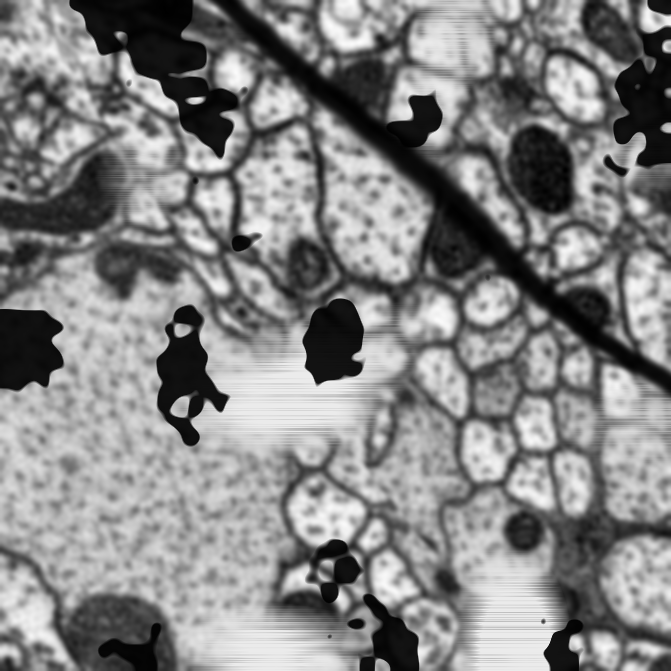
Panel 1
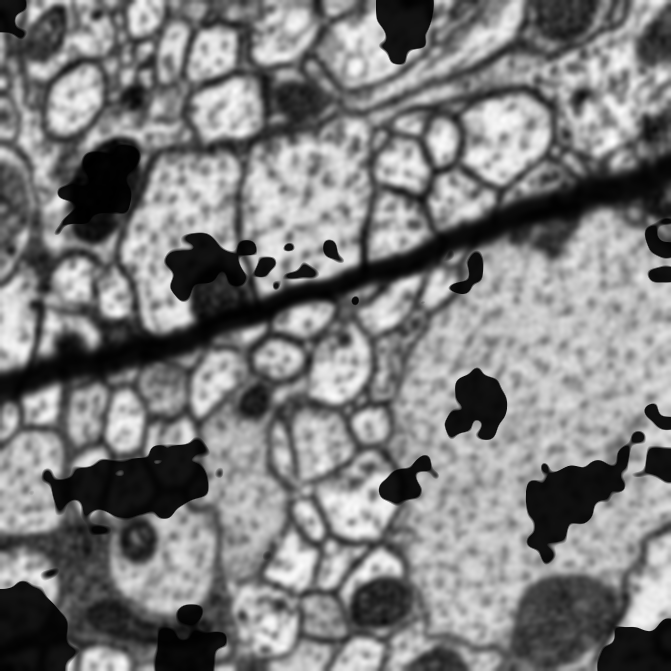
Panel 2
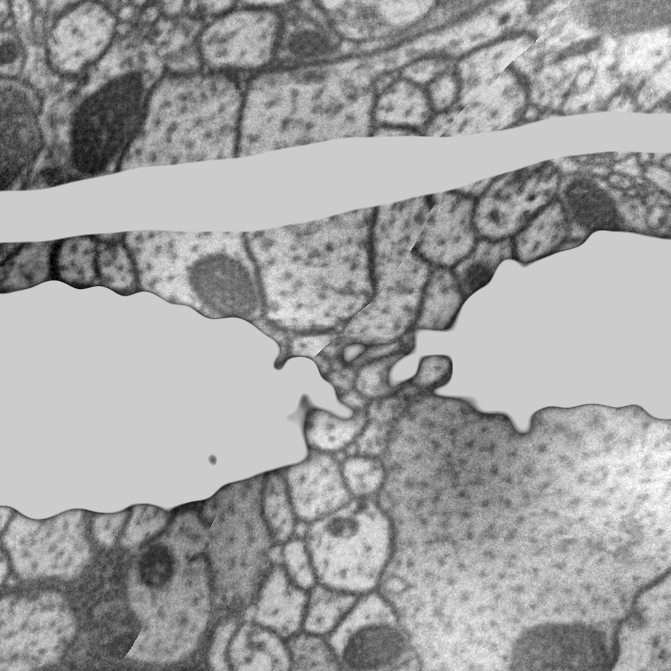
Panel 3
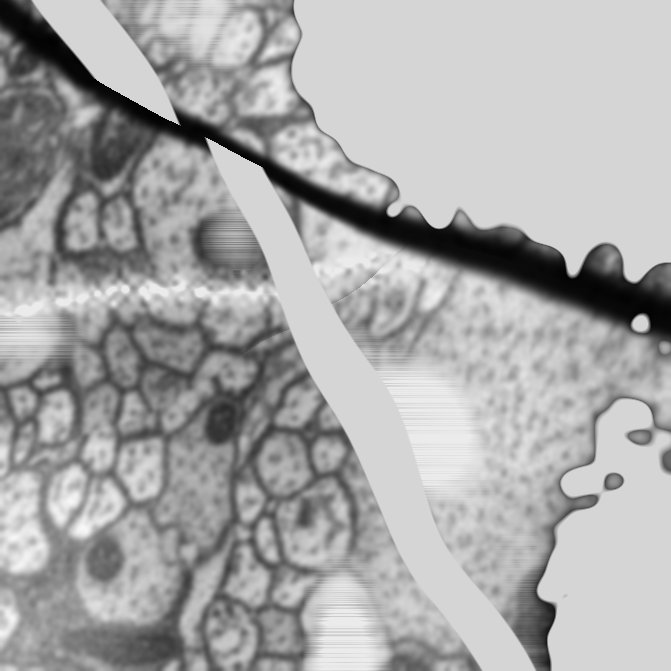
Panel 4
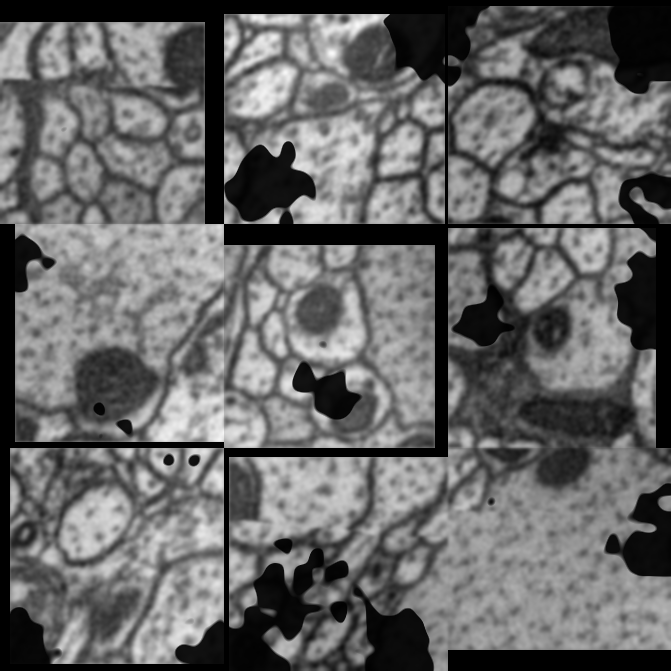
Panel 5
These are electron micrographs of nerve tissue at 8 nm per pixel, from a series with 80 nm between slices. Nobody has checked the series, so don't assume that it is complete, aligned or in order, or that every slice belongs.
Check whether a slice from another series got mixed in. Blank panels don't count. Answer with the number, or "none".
none

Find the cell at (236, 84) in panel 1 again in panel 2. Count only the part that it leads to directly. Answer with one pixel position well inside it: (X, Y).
(441, 143)

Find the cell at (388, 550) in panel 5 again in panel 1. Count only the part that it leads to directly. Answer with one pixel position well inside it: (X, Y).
(215, 196)

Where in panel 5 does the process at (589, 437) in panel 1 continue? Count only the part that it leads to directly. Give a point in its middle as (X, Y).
(56, 220)

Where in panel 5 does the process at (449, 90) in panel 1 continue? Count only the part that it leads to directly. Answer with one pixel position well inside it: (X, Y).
(269, 89)

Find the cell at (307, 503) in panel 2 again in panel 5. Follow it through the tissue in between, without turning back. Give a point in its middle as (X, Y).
(273, 334)

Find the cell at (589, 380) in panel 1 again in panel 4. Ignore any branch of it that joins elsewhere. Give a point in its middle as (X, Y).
(87, 366)

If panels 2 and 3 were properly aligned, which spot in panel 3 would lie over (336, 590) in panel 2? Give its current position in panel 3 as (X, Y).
(329, 632)

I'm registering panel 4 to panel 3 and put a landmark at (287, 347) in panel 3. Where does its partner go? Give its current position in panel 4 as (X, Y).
(269, 323)

